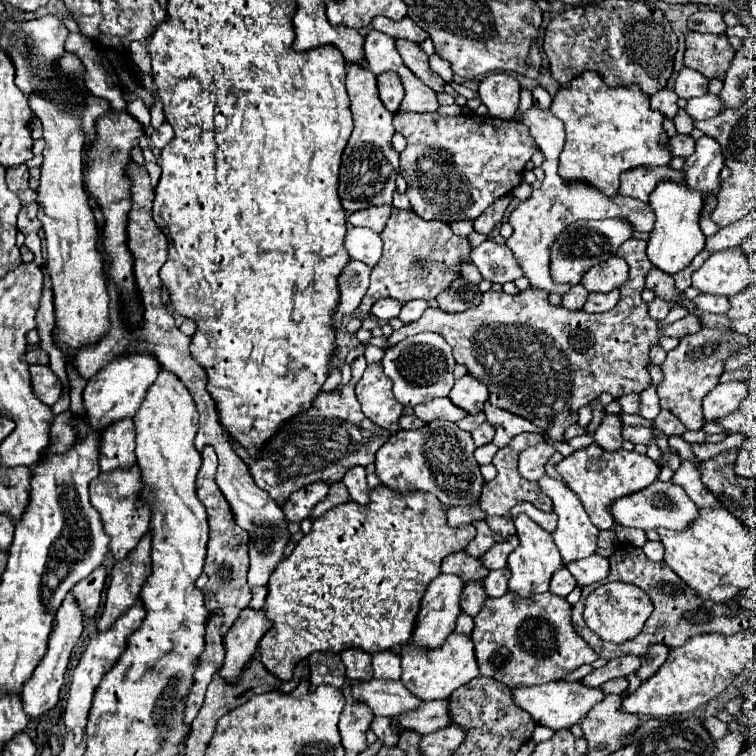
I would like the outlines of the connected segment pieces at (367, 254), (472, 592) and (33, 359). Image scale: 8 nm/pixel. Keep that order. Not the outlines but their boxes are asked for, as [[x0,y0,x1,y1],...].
[[344,227,382,267],[460,579,488,617],[24,347,48,363]]

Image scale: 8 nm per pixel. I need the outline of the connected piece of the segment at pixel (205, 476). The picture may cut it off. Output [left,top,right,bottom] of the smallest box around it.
[196,463,252,633]

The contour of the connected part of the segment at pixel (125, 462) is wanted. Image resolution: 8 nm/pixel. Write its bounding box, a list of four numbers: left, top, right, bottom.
[100,419,134,473]

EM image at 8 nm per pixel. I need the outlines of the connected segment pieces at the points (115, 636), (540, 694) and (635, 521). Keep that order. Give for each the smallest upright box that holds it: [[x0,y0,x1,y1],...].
[[64,599,144,743],[512,681,604,729],[610,481,698,529]]

